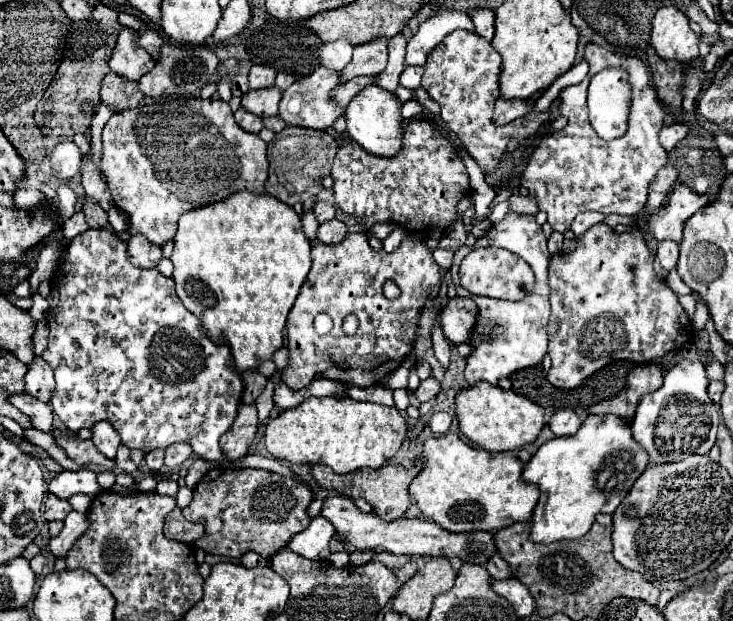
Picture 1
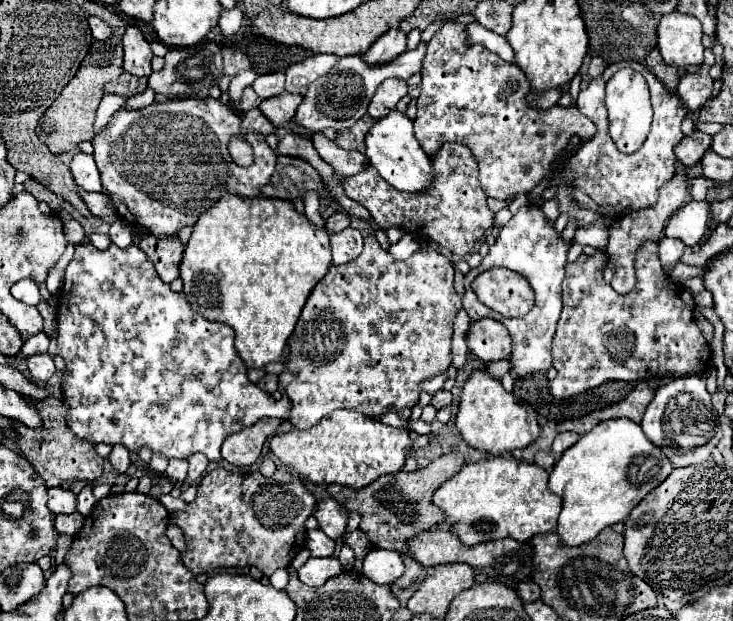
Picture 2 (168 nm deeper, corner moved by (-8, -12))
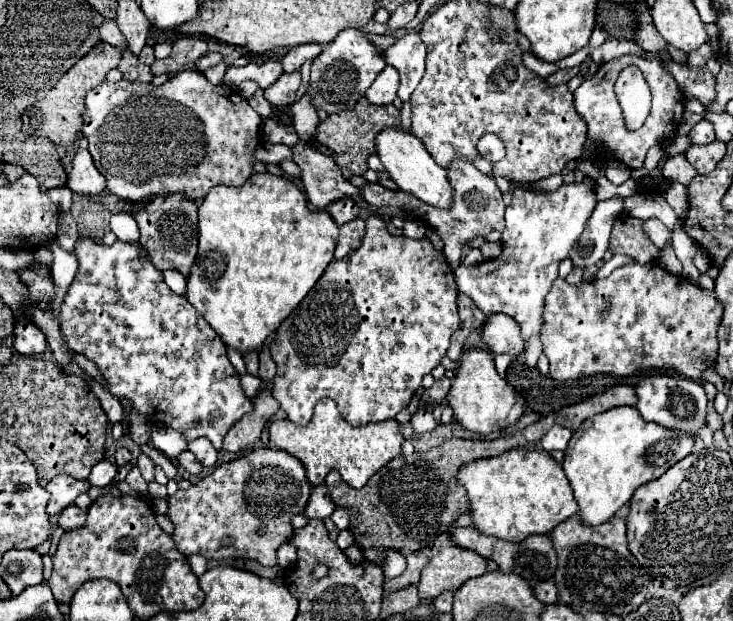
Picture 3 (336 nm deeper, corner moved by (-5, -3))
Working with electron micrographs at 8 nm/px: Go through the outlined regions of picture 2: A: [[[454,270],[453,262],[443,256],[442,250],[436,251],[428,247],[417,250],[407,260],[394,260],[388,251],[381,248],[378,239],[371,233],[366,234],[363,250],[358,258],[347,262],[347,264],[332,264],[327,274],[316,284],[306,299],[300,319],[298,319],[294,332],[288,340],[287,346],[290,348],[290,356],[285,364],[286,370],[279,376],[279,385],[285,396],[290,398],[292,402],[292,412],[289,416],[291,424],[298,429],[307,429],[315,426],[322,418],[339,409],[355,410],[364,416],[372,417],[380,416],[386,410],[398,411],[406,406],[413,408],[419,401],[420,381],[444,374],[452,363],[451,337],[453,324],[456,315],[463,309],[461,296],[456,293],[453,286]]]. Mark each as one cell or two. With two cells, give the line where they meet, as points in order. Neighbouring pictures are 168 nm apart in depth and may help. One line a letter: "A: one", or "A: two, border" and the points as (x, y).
A: one

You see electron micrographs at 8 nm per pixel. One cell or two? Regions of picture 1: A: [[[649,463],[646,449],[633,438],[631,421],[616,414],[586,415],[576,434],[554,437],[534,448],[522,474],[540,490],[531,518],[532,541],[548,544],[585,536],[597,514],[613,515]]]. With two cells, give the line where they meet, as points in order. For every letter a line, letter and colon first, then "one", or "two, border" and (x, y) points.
A: one

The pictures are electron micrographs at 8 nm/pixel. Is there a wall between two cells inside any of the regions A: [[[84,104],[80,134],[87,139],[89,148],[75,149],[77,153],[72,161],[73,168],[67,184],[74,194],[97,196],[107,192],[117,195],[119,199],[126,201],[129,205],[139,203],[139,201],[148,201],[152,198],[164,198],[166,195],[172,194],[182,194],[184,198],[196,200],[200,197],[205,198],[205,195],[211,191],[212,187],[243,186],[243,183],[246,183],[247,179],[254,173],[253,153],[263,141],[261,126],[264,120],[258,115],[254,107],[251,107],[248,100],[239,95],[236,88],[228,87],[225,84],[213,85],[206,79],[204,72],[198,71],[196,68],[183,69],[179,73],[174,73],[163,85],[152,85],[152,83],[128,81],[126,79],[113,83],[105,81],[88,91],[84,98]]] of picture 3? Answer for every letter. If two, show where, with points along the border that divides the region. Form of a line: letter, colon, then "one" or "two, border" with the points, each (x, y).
A: two, border (88, 149), (94, 166), (106, 180), (106, 191)

